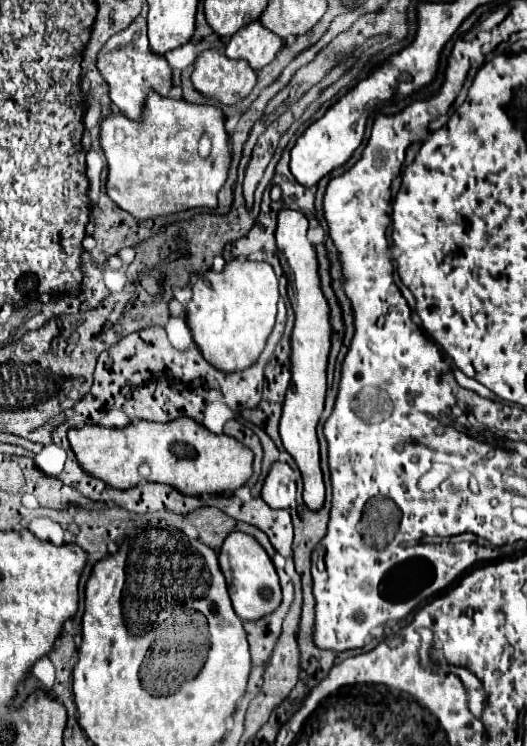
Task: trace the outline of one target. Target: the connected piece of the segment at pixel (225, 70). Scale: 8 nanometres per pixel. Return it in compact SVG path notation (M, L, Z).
M206 50L194 64L192 82L202 96L232 106L252 92L256 72L242 60L230 60L216 50Z

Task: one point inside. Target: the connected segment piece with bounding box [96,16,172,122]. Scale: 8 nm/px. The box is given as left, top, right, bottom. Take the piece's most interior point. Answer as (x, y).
(125, 61)

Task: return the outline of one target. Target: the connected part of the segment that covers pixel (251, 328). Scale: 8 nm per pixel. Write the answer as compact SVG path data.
M232 260L224 266L222 272L212 270L202 272L192 282L192 292L194 296L186 306L186 322L192 330L194 342L202 352L204 360L220 372L242 372L244 368L250 368L262 354L276 322L276 304L280 300L280 292L278 292L278 276L274 274L272 266L268 262Z

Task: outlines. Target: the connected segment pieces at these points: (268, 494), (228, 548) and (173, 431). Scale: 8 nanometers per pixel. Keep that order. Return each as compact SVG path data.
M276 462L264 482L262 498L270 508L292 510L298 506L298 480L300 474L296 472L294 464Z
M232 532L224 540L218 560L220 560L222 574L226 576L226 582L228 582L232 606L242 620L248 620L248 622L260 620L272 614L282 604L282 590L280 590L276 568L270 556L266 554L266 550L252 536L246 536L242 532Z
M134 420L126 428L84 426L68 432L70 446L86 474L106 482L112 488L128 490L140 482L138 468L148 464L152 474L150 482L168 484L186 496L222 494L238 490L252 476L254 454L250 448L226 434L212 434L196 420L172 420L170 424L154 424Z

